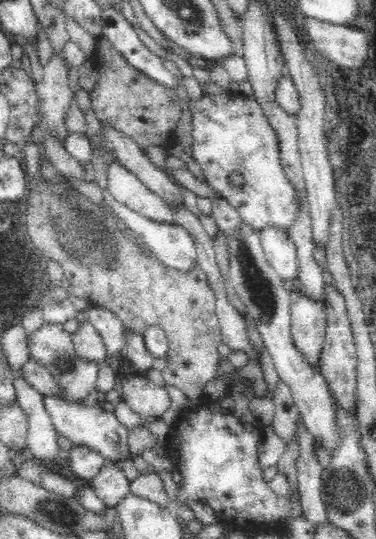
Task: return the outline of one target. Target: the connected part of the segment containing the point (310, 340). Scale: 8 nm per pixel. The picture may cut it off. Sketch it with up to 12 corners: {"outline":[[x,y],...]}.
{"outline":[[299,294],[290,305],[292,345],[319,369],[325,305]]}

